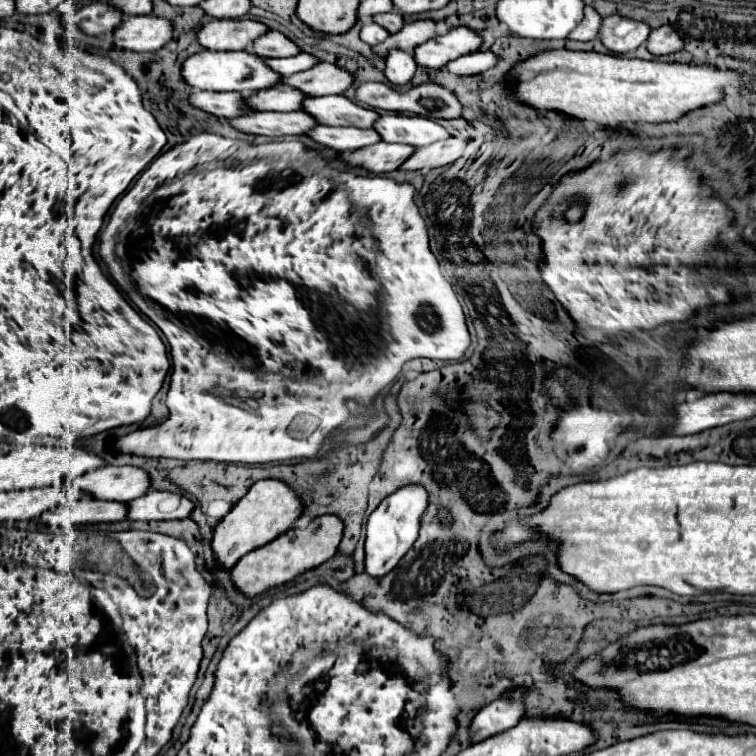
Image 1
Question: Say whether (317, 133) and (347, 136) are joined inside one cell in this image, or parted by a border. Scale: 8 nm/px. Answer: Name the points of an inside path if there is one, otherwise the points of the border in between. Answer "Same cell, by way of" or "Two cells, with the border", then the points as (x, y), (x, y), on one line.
Same cell, by way of (337, 143)

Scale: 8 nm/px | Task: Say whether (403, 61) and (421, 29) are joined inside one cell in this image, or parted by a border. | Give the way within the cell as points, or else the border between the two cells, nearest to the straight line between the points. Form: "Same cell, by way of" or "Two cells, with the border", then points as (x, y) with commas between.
Two cells, with the border (384, 58), (387, 57), (387, 53), (389, 53), (391, 49), (394, 48), (401, 48), (402, 50), (413, 51)

